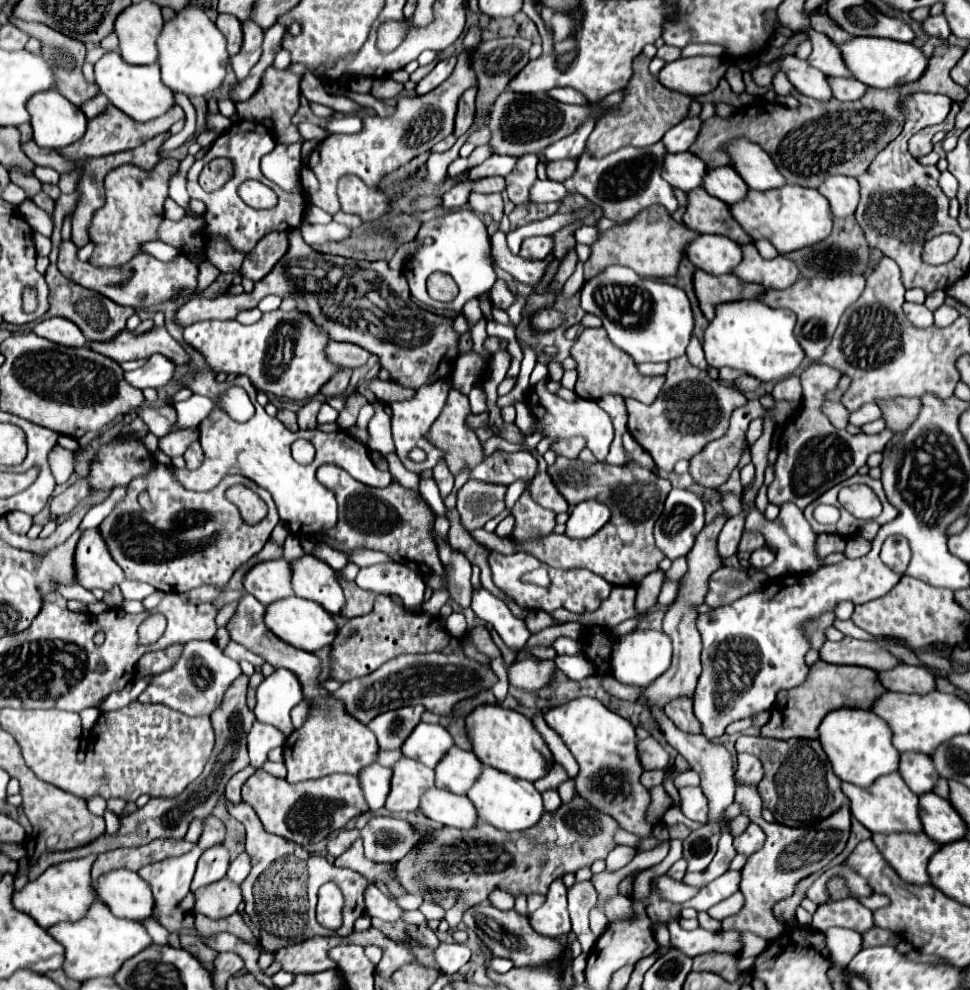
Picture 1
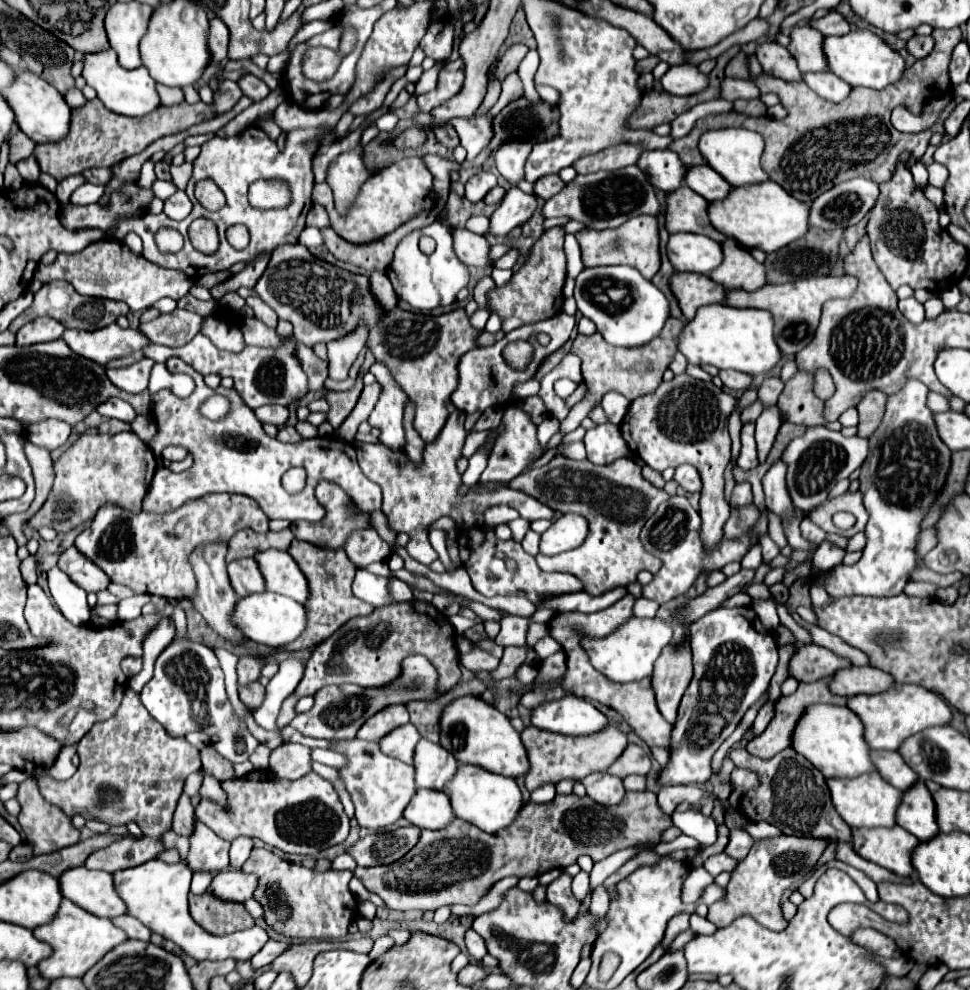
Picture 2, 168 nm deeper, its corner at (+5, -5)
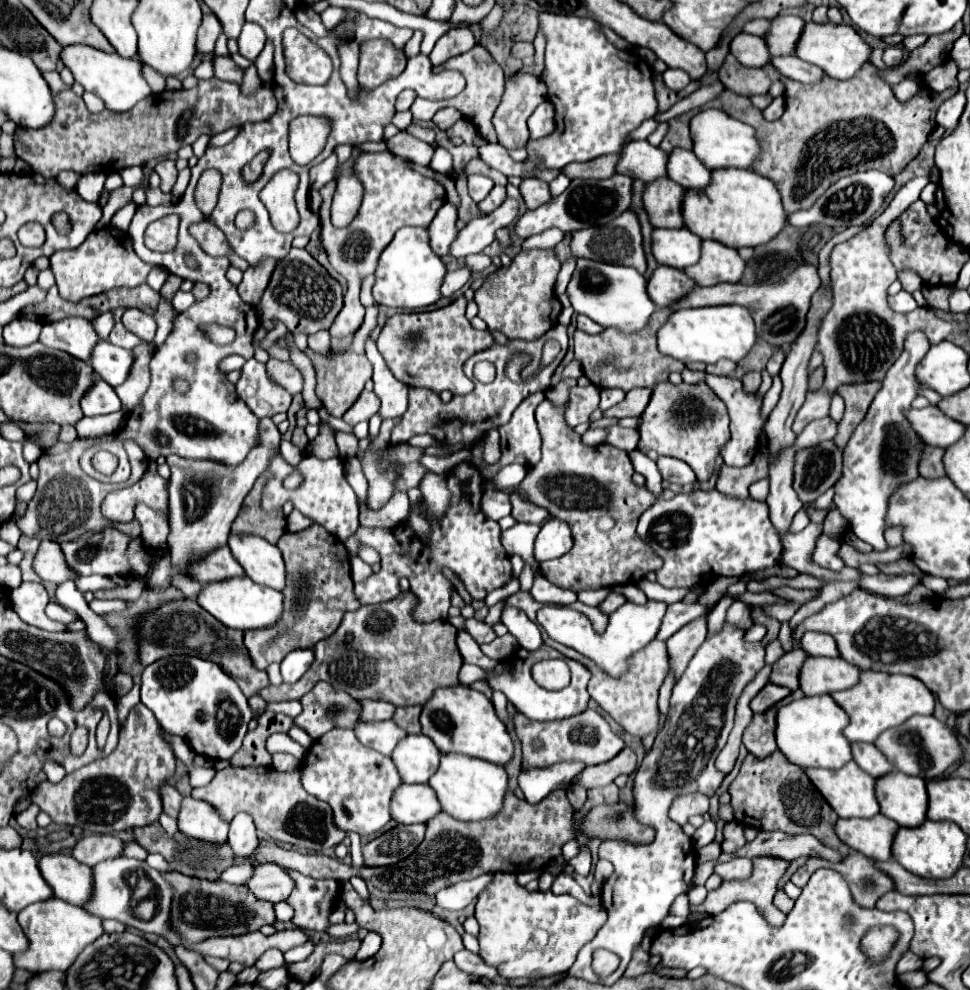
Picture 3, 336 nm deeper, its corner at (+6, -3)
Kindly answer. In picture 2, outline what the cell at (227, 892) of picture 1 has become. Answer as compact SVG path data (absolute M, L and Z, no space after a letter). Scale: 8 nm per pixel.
M229 868L215 876L213 884L209 886L209 892L217 894L217 898L225 898L231 902L245 902L253 898L257 884L259 884L259 878L255 874Z

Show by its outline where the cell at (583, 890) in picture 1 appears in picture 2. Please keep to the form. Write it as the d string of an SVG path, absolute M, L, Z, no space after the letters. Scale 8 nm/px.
M579 872L575 878L573 878L573 894L577 896L577 900L583 902L583 898L587 896L589 892L589 872Z

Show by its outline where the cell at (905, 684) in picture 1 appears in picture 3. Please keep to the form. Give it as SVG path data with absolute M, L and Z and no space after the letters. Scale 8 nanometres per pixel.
M810 656L800 670L800 688L806 696L822 696L846 690L860 682L860 668L842 658Z

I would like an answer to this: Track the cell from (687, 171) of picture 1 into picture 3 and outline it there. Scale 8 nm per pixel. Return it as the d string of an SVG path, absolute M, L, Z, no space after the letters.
M634 140L622 150L616 170L648 184L658 178L666 178L666 166L668 154L664 150L648 144L648 140Z

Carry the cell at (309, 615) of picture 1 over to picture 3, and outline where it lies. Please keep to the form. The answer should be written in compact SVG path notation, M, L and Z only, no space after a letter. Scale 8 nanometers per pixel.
M232 578L224 582L210 582L198 596L198 604L216 620L236 630L262 630L278 624L284 614L284 596L278 590L256 584L250 578Z

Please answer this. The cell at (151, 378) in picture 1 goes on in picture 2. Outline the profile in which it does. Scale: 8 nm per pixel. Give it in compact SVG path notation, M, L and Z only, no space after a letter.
M143 358L135 364L123 366L123 368L105 368L105 374L117 388L135 394L135 392L141 392L147 388L149 372L151 372L153 364L155 364L153 360Z

